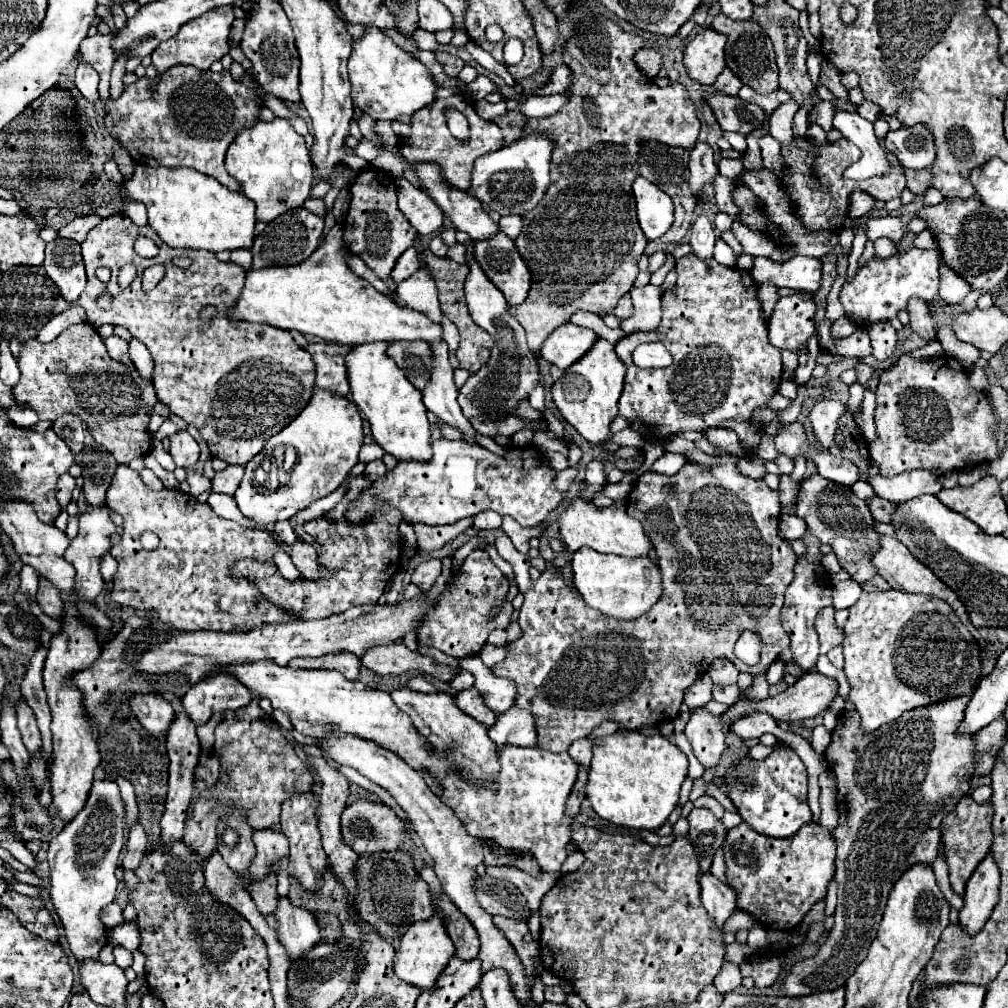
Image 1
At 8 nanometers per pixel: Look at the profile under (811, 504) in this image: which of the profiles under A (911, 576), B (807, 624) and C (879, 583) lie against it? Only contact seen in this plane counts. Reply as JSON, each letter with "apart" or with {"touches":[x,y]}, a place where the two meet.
{"A":{"touches":[873,555]},"B":{"touches":[814,535]},"C":{"touches":[870,579]}}

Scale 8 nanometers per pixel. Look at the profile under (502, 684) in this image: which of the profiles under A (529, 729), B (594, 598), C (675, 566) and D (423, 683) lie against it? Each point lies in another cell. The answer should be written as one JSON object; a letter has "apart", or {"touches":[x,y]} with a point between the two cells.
{"A":{"touches":[505,710]},"B":"apart","C":{"touches":[509,679]},"D":"apart"}

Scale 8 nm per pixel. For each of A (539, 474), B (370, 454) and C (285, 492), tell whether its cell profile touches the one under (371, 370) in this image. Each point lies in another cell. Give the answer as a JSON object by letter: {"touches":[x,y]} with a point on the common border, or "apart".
{"A":{"touches":[421,461]},"B":{"touches":[381,447]},"C":{"touches":[356,406]}}

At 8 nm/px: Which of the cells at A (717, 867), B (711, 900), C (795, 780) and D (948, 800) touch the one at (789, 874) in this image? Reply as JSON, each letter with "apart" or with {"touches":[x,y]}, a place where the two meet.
{"A":{"touches":[725,864]},"B":{"touches":[736,895]},"C":{"touches":[775,837]},"D":{"touches":[836,854]}}

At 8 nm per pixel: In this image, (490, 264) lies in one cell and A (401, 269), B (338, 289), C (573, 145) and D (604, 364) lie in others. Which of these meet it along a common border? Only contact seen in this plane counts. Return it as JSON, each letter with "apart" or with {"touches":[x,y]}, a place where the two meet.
{"A":"apart","B":"apart","C":{"touches":[528,272]},"D":"apart"}

